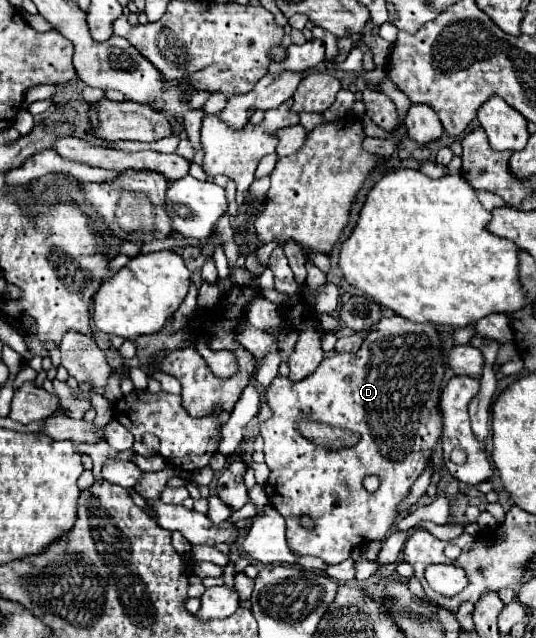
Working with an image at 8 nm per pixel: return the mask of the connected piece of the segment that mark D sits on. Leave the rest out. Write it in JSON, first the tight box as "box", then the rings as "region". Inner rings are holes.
{"box":[260,313,446,565],"region":[[[394,313],[392,317],[378,321],[358,353],[336,353],[326,357],[320,367],[302,381],[290,381],[288,377],[278,375],[270,383],[266,399],[272,417],[260,423],[266,465],[270,467],[270,479],[264,489],[270,503],[286,519],[286,539],[292,553],[298,557],[314,555],[328,565],[336,565],[346,561],[356,545],[384,539],[388,529],[396,523],[398,505],[408,497],[410,487],[428,467],[434,447],[440,443],[444,431],[440,411],[440,385],[444,373],[446,363],[442,353],[442,333],[438,327],[434,323],[414,323]],[[302,419],[360,433],[360,441],[340,449],[316,445],[298,431],[298,421]],[[368,475],[380,477],[380,487],[374,493],[368,493],[362,485]],[[300,515],[310,515],[314,519],[312,531],[300,527]]]}

